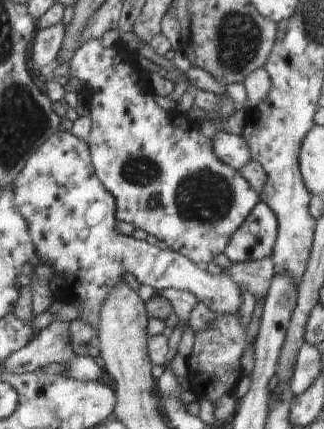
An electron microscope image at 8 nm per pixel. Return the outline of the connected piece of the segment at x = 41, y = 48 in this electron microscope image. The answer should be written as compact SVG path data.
M62 21L50 28L37 29L33 43L33 55L31 61L34 69L43 69L53 59L58 57L61 51L65 30Z

